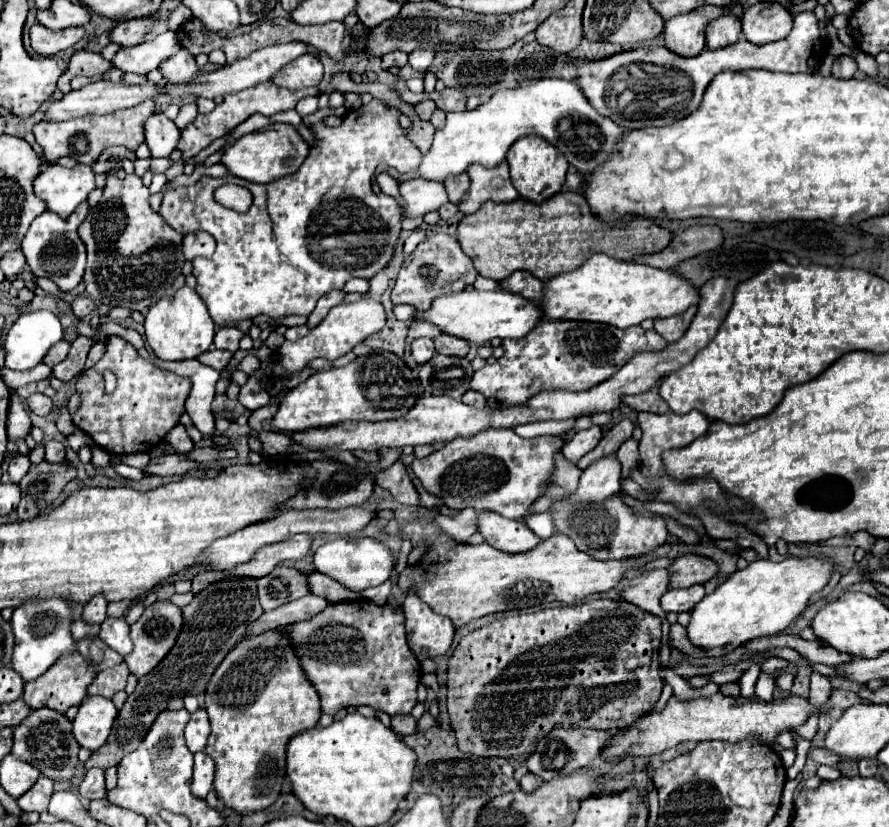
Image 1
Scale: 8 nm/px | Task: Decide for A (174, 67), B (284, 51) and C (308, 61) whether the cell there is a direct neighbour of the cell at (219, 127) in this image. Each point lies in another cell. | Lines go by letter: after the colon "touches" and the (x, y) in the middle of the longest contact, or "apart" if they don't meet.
A: apart
B: touches (247, 89)
C: touches (292, 90)

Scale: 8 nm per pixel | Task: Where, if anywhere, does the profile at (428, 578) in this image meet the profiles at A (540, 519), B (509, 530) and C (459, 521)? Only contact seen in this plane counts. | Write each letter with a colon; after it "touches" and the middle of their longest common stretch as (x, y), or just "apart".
A: touches (549, 537)
B: touches (511, 552)
C: touches (445, 533)

